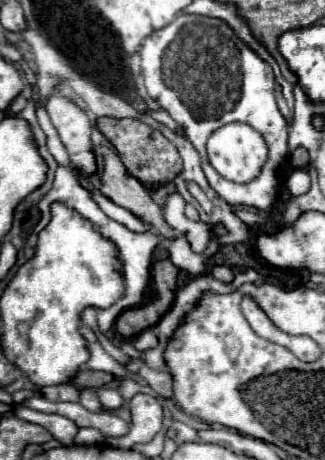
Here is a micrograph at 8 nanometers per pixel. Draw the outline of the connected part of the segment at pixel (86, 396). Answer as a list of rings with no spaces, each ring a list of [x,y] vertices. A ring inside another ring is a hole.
[[[83,390],[81,392],[81,406],[85,406],[91,412],[103,412],[101,400],[99,400],[99,396],[93,390]]]

